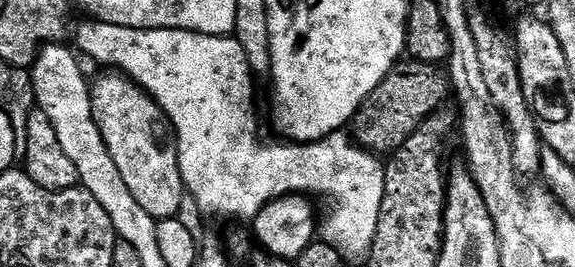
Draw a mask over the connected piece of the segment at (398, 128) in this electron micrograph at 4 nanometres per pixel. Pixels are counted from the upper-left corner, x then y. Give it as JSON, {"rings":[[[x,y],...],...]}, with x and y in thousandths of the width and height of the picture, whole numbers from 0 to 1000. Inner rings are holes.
{"rings":[[[717,225],[713,240],[689,255],[671,288],[621,427],[621,524],[633,558],[654,581],[685,577],[743,449],[772,404],[777,333],[781,348],[779,277],[770,277],[763,243],[750,243],[744,228]]]}

